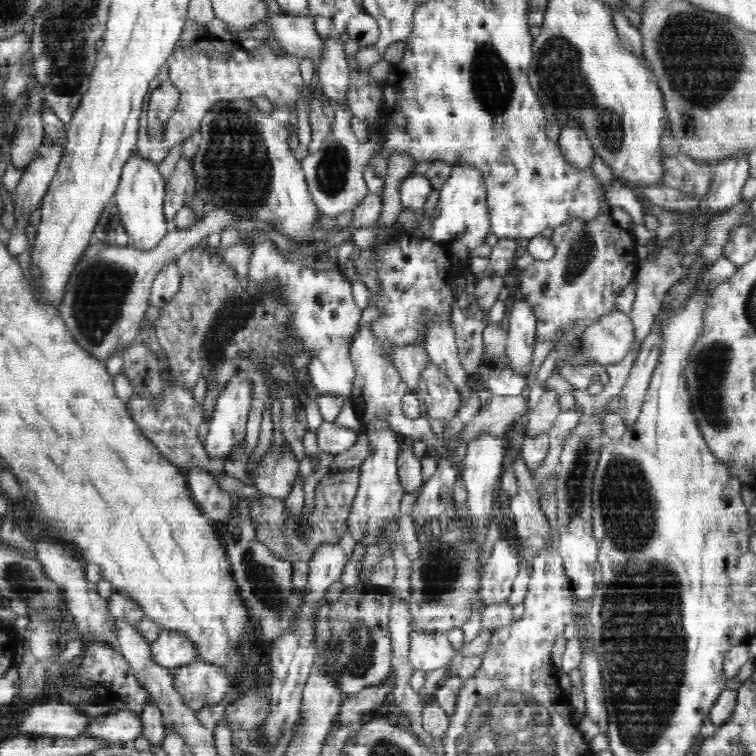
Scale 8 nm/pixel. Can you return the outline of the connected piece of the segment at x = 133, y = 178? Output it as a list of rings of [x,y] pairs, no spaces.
[[[132,154],[122,169],[121,180],[114,193],[115,206],[121,223],[130,237],[130,244],[136,249],[153,249],[169,233],[169,220],[164,211],[166,182],[156,163]]]

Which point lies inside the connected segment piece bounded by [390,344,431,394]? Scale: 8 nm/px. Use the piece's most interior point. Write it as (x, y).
(410, 360)

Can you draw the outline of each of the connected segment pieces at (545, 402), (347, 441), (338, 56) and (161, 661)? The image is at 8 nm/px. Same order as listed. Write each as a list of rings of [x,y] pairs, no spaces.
[[[552,389],[544,391],[538,404],[527,414],[527,426],[519,429],[525,429],[526,437],[547,433],[561,412],[560,395]]]
[[[323,421],[315,433],[319,450],[333,455],[354,446],[358,436],[353,429],[328,421]]]
[[[322,38],[324,48],[318,60],[318,76],[321,82],[320,89],[332,102],[348,108],[348,84],[350,84],[350,69],[346,62],[340,39]]]
[[[162,630],[160,636],[150,644],[150,650],[156,664],[171,670],[199,660],[194,642],[178,632]]]

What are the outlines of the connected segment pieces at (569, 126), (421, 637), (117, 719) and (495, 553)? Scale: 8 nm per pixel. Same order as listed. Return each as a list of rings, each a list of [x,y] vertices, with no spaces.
[[[568,120],[559,136],[560,152],[567,163],[575,169],[590,169],[595,152],[590,139],[583,132],[578,121]]]
[[[411,633],[409,661],[416,670],[430,672],[448,668],[455,650],[448,641],[448,633]]]
[[[115,710],[106,715],[92,718],[86,737],[109,744],[131,745],[143,736],[143,725],[139,716],[130,712]]]
[[[500,537],[487,558],[480,580],[480,601],[484,606],[508,600],[514,578],[518,574],[521,558],[514,551],[514,545]]]

